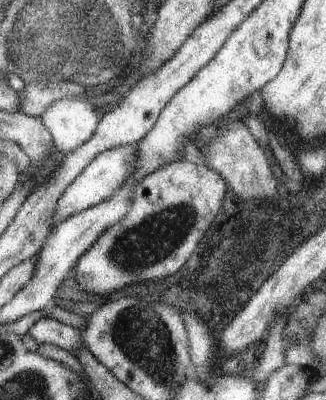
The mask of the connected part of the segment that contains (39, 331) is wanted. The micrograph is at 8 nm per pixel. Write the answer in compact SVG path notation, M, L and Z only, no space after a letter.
M42 317L34 322L28 332L38 345L42 343L54 344L54 346L60 346L60 348L72 352L72 354L75 354L80 347L86 347L78 328L66 325L56 319Z

